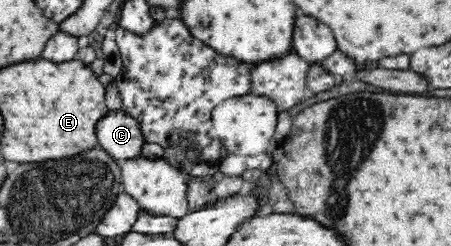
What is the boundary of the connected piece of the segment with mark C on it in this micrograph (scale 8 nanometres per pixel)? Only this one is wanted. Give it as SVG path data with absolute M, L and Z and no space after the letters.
M124 110L111 111L96 126L100 145L113 160L142 158L146 145L143 123Z

